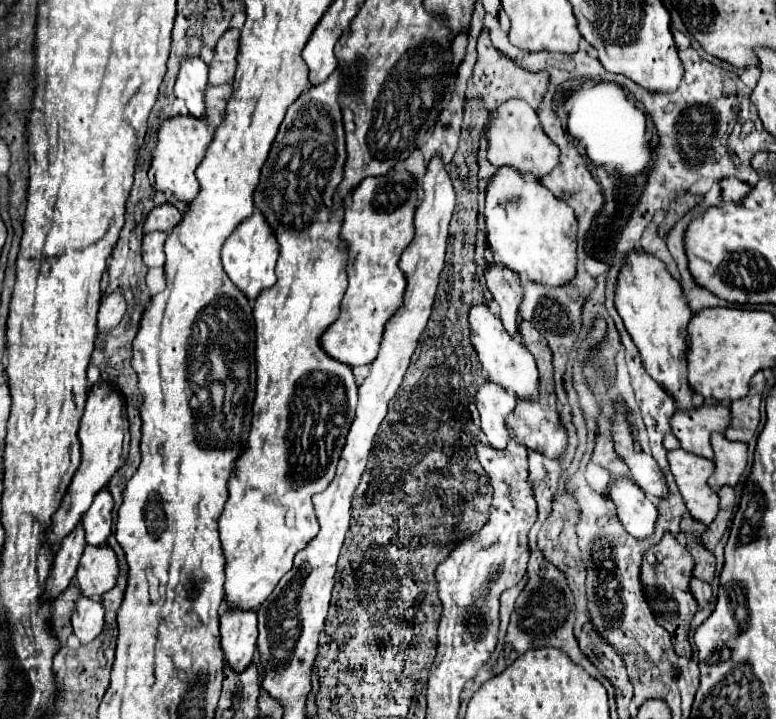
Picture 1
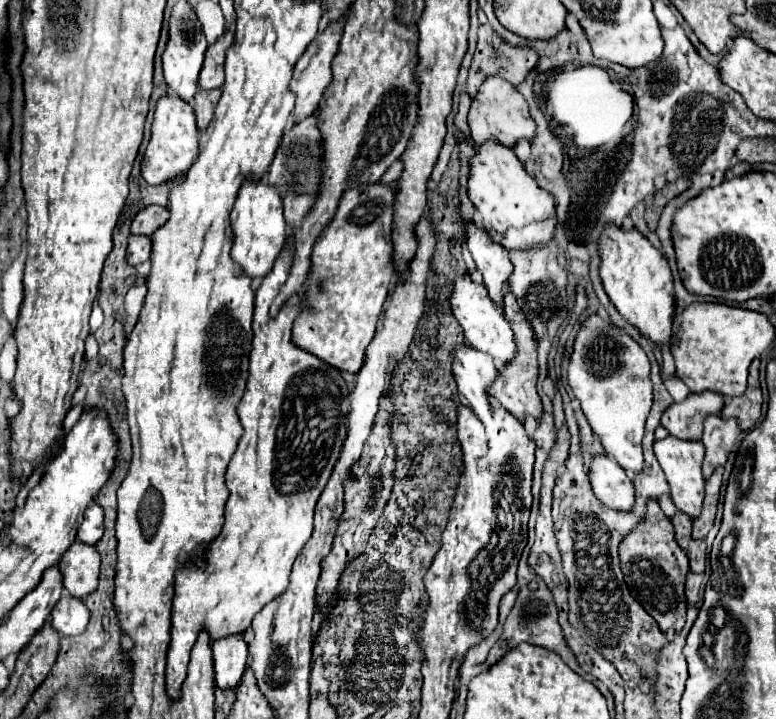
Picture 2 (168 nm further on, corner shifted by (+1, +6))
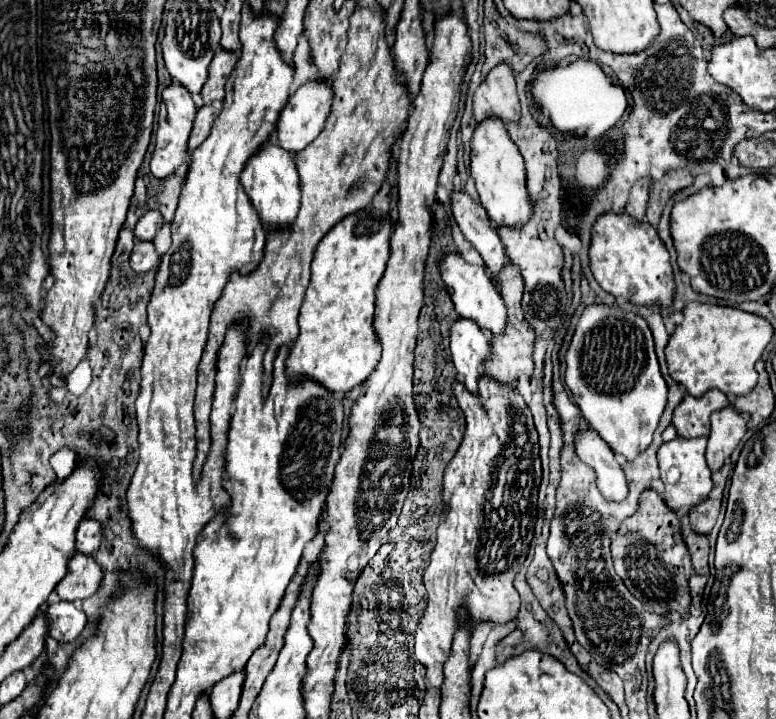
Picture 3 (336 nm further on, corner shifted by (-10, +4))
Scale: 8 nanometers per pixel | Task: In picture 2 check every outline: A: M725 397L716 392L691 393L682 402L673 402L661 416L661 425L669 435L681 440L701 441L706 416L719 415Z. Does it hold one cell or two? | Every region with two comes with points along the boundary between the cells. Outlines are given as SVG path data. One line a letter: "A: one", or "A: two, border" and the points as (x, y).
A: one

